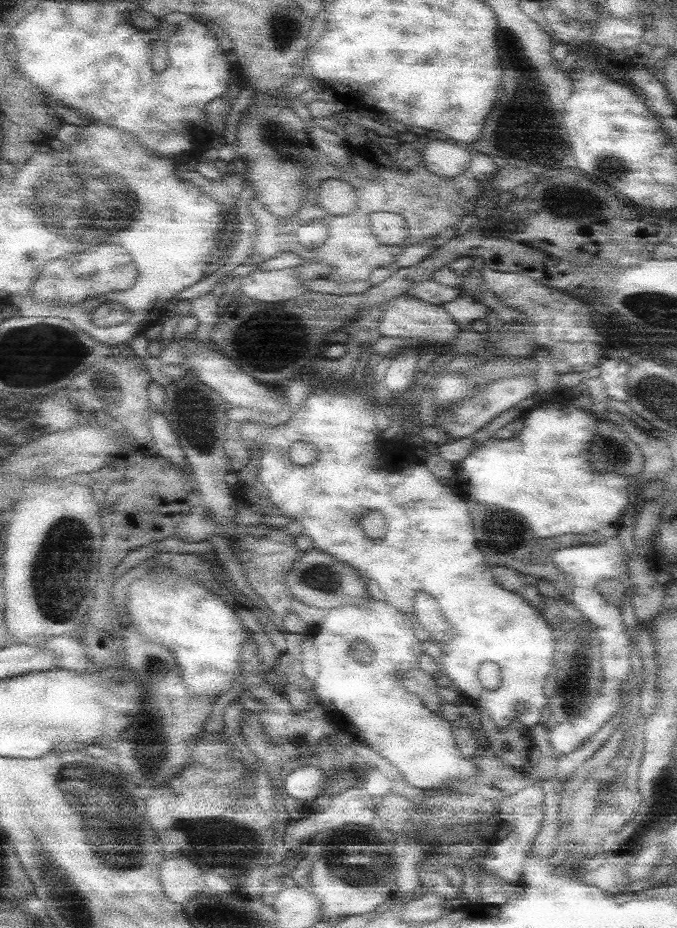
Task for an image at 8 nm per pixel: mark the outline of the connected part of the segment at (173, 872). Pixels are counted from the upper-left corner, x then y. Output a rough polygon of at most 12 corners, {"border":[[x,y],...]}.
{"border":[[185,856],[161,862],[165,898],[185,904],[203,888],[203,870]]}

